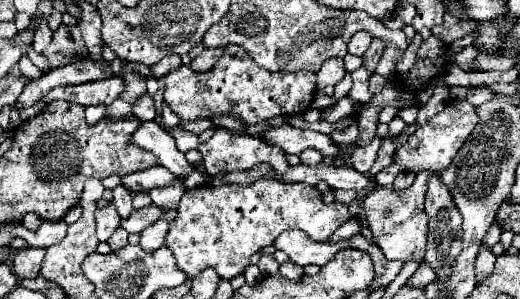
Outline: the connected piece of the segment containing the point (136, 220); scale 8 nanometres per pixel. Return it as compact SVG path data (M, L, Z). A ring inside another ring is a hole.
M150 205L138 211L132 211L130 219L122 221L120 225L128 231L128 233L142 233L146 227L150 227L152 223L156 223L164 213L168 211L168 207L158 207L158 205Z

